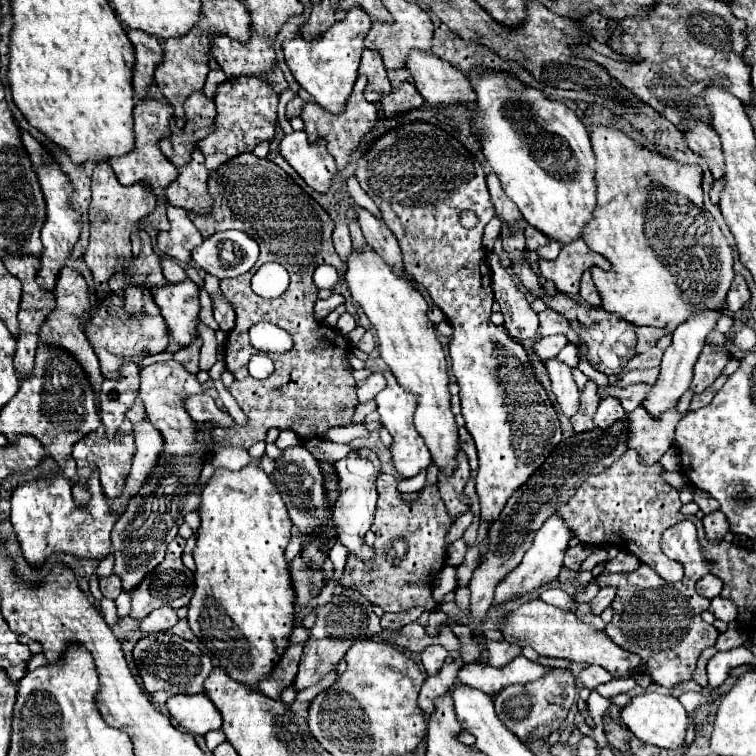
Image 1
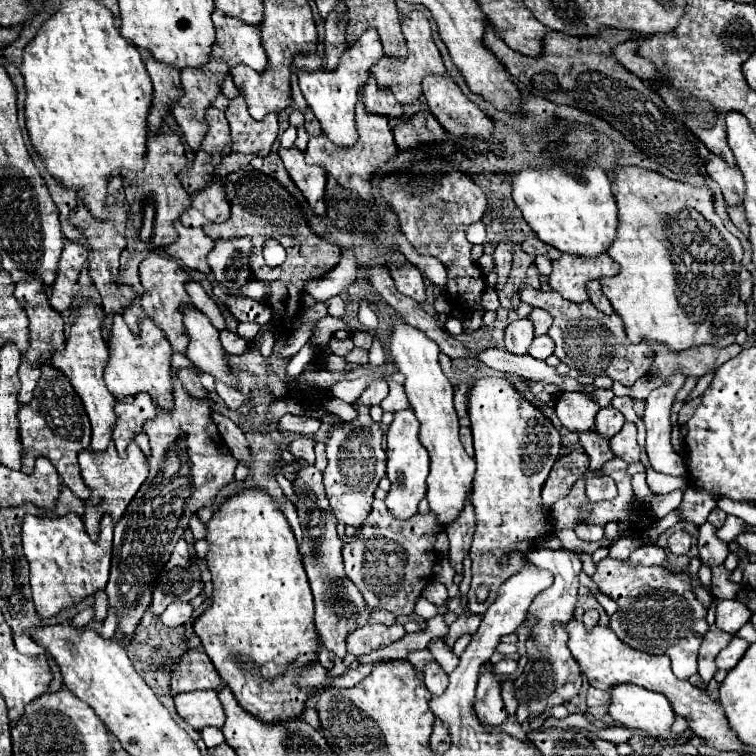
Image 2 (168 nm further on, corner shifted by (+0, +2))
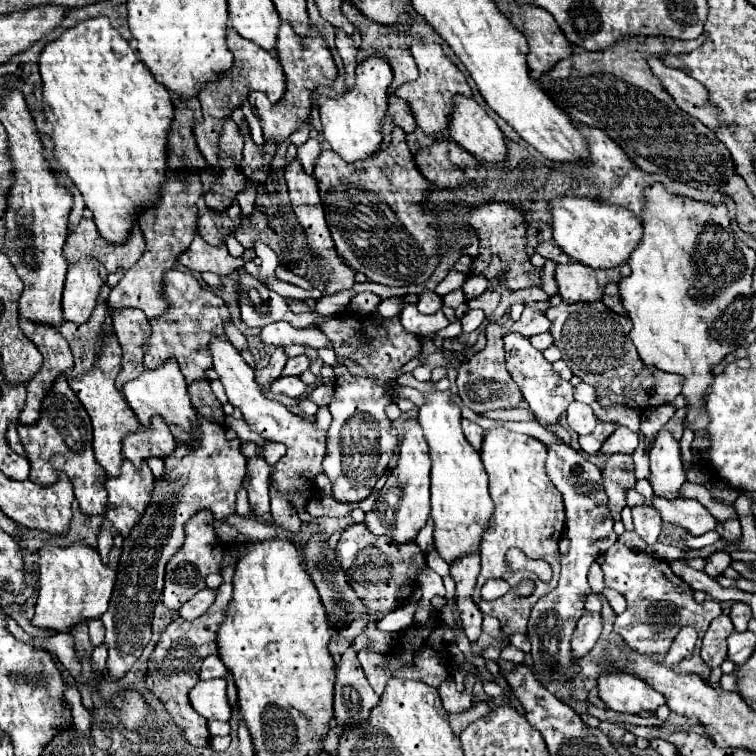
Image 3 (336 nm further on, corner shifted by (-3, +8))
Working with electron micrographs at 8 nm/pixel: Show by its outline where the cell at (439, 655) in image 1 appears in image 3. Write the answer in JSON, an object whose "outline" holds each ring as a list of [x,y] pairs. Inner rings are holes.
{"outline":[[[470,676],[466,680],[466,688],[464,690],[457,690],[453,680],[445,680],[445,682],[439,686],[439,694],[441,694],[441,700],[443,700],[443,708],[445,708],[449,714],[469,710],[469,708],[473,706],[472,690],[476,681],[475,676]]]}

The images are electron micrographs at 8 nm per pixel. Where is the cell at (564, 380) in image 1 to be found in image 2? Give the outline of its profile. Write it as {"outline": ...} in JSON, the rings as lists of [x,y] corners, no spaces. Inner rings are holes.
{"outline":[[[560,392],[560,396],[554,402],[554,408],[560,422],[574,432],[592,428],[596,412],[600,410],[600,406],[592,402],[592,398],[572,392]]]}

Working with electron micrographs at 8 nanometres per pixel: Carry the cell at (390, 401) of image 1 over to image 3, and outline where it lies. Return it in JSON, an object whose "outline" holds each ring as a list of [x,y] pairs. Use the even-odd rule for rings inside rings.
{"outline":[[[405,420],[403,430],[405,430],[405,440],[401,444],[399,464],[389,474],[383,490],[379,492],[375,500],[375,508],[371,508],[371,512],[367,512],[363,520],[363,524],[371,534],[389,536],[393,538],[395,544],[415,542],[417,532],[429,520],[429,472],[431,472],[429,448],[417,420]]]}

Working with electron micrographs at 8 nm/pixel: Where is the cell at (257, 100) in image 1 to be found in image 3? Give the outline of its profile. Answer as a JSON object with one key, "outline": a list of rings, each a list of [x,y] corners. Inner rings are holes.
{"outline":[[[241,126],[241,132],[245,136],[245,148],[243,148],[243,162],[241,162],[241,172],[255,180],[257,184],[263,184],[267,180],[267,168],[265,164],[273,160],[275,154],[275,144],[267,144],[265,142],[265,154],[261,154],[261,150],[255,146],[253,138],[249,136],[249,128]]]}

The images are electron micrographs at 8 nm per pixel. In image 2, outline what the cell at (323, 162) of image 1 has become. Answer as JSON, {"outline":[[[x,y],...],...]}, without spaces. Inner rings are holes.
{"outline":[[[280,148],[278,150],[290,178],[294,184],[304,192],[308,204],[314,208],[316,214],[324,214],[324,190],[326,190],[326,172],[324,166],[310,166],[304,160],[304,152],[298,148]]]}

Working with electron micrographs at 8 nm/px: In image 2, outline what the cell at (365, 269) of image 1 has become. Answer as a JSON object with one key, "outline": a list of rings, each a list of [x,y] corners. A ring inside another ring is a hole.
{"outline":[[[398,314],[392,316],[392,332],[388,336],[388,350],[392,364],[396,370],[406,378],[404,390],[408,396],[408,402],[420,422],[420,442],[430,452],[430,476],[428,476],[428,504],[430,510],[438,516],[440,524],[446,526],[448,522],[456,520],[460,514],[468,494],[470,484],[476,472],[474,458],[470,458],[458,438],[458,416],[452,406],[452,384],[444,376],[442,366],[438,362],[440,348],[434,340],[430,340],[422,330],[410,326],[406,320],[402,320]]]}

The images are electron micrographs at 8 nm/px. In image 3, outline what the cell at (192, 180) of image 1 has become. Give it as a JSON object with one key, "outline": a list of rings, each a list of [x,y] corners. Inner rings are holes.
{"outline":[[[237,202],[229,206],[225,212],[207,210],[205,214],[199,216],[199,234],[211,246],[225,244],[225,238],[231,236],[235,228],[241,226],[241,216],[243,214]]]}

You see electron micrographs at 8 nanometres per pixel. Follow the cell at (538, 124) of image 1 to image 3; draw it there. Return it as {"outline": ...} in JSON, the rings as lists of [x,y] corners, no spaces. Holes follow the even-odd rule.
{"outline":[[[565,194],[551,200],[549,212],[553,216],[551,226],[557,246],[575,262],[591,268],[615,268],[627,264],[631,252],[643,238],[641,220],[621,206],[607,206],[597,200]]]}

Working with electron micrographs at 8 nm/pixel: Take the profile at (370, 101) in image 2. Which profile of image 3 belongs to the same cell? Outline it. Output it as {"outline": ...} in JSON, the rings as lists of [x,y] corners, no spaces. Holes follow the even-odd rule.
{"outline":[[[391,96],[391,98],[389,98],[387,122],[389,122],[389,126],[383,130],[383,134],[385,134],[385,142],[389,142],[389,140],[391,140],[391,130],[393,130],[395,126],[397,126],[397,128],[401,128],[405,134],[415,132],[415,128],[417,128],[417,124],[415,124],[415,118],[413,118],[413,114],[411,114],[409,104],[407,104],[405,100],[397,98],[397,96]]]}

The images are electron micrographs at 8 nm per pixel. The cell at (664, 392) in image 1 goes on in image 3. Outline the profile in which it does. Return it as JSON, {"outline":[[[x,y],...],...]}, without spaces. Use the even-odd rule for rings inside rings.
{"outline":[[[661,430],[655,438],[655,446],[649,452],[651,458],[651,476],[649,482],[655,490],[655,496],[665,500],[681,498],[681,486],[685,484],[685,472],[681,464],[679,444],[667,430]]]}

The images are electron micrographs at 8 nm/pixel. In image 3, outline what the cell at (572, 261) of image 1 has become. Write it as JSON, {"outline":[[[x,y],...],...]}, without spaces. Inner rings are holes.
{"outline":[[[571,262],[557,266],[555,280],[559,284],[559,294],[563,302],[575,304],[575,302],[595,302],[603,298],[605,286],[611,282],[619,282],[621,278],[627,278],[631,274],[629,266],[609,268],[609,270],[593,270],[585,264]]]}

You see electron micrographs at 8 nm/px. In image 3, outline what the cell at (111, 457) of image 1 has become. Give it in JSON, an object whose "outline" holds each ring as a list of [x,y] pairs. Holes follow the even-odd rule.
{"outline":[[[129,460],[123,462],[121,466],[121,476],[119,478],[109,478],[105,482],[105,488],[107,488],[107,494],[109,494],[109,506],[107,506],[107,514],[103,516],[105,522],[103,522],[103,528],[99,532],[99,556],[101,560],[107,564],[107,554],[109,550],[113,548],[113,538],[115,534],[121,534],[123,538],[129,538],[131,530],[135,528],[135,524],[139,524],[141,516],[145,514],[147,506],[151,504],[151,492],[153,492],[153,486],[155,486],[155,480],[153,480],[153,474],[147,466],[147,462],[143,462],[141,466],[141,472],[137,472],[133,468],[133,464]]]}

